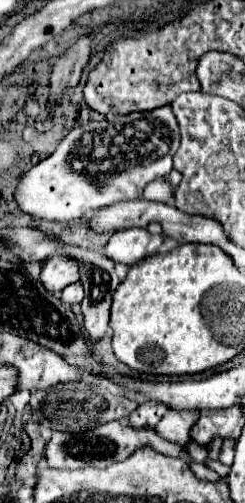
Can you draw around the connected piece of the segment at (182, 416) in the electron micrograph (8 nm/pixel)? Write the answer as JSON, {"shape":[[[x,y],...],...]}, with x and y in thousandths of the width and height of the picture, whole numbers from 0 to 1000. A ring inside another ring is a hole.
{"shape":[[[690,813],[682,821],[665,825],[665,833],[641,841],[633,857],[641,857],[665,873],[690,873],[690,877],[731,881],[731,885],[763,885],[771,853],[788,849],[788,841],[808,835],[812,827],[812,815]]]}

